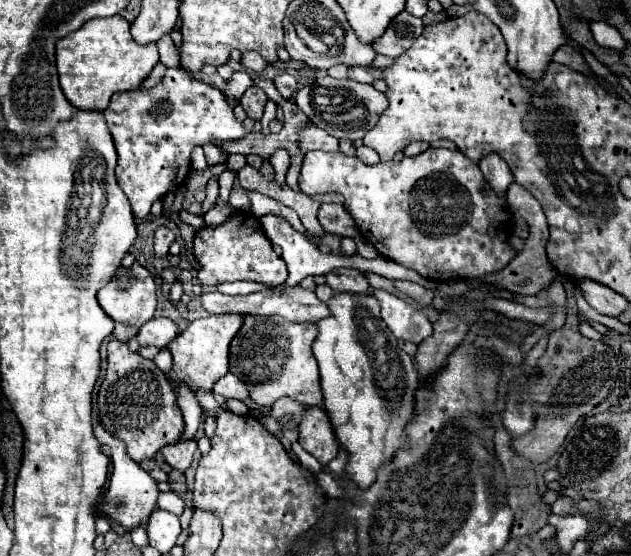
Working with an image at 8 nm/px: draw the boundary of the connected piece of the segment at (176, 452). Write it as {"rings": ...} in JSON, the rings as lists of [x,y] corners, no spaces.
{"rings":[[[186,440],[186,442],[178,442],[178,444],[172,444],[168,448],[162,448],[162,454],[166,458],[166,462],[180,470],[180,472],[186,472],[192,464],[192,458],[194,458],[194,452],[196,452],[196,440]]]}

